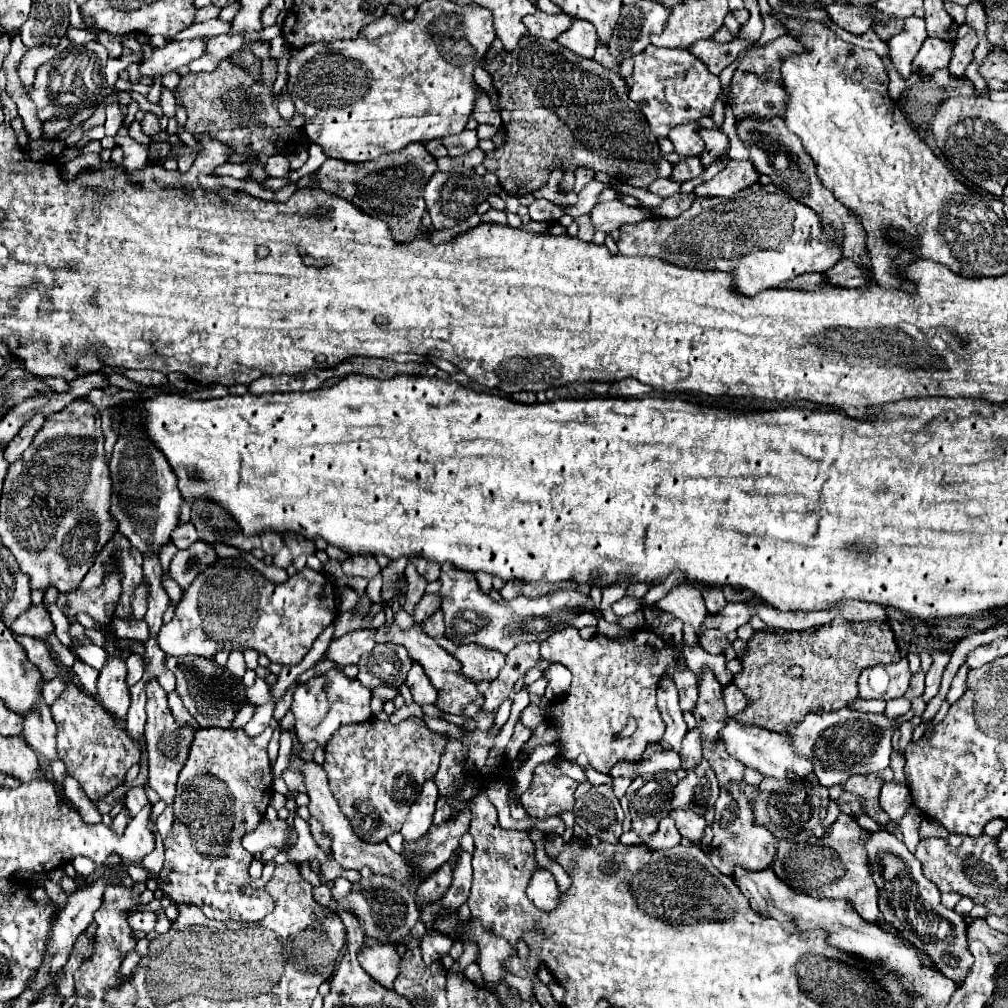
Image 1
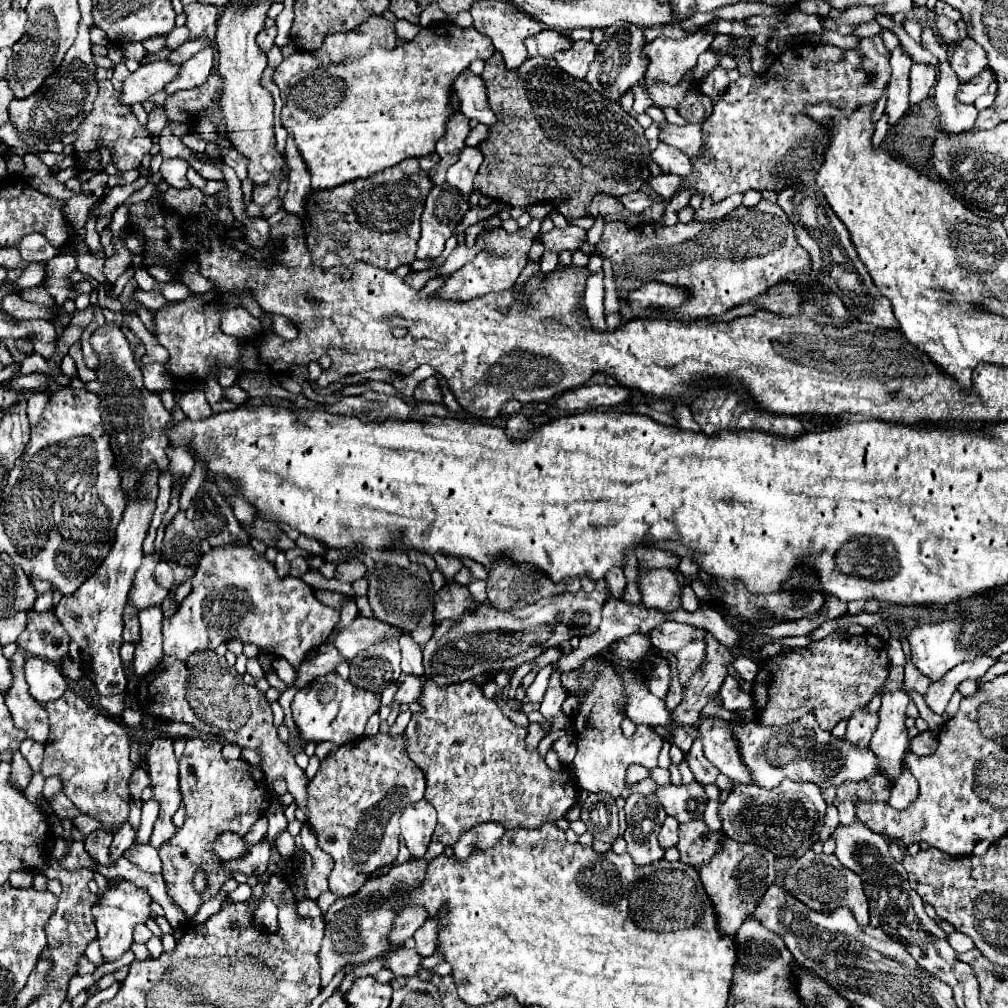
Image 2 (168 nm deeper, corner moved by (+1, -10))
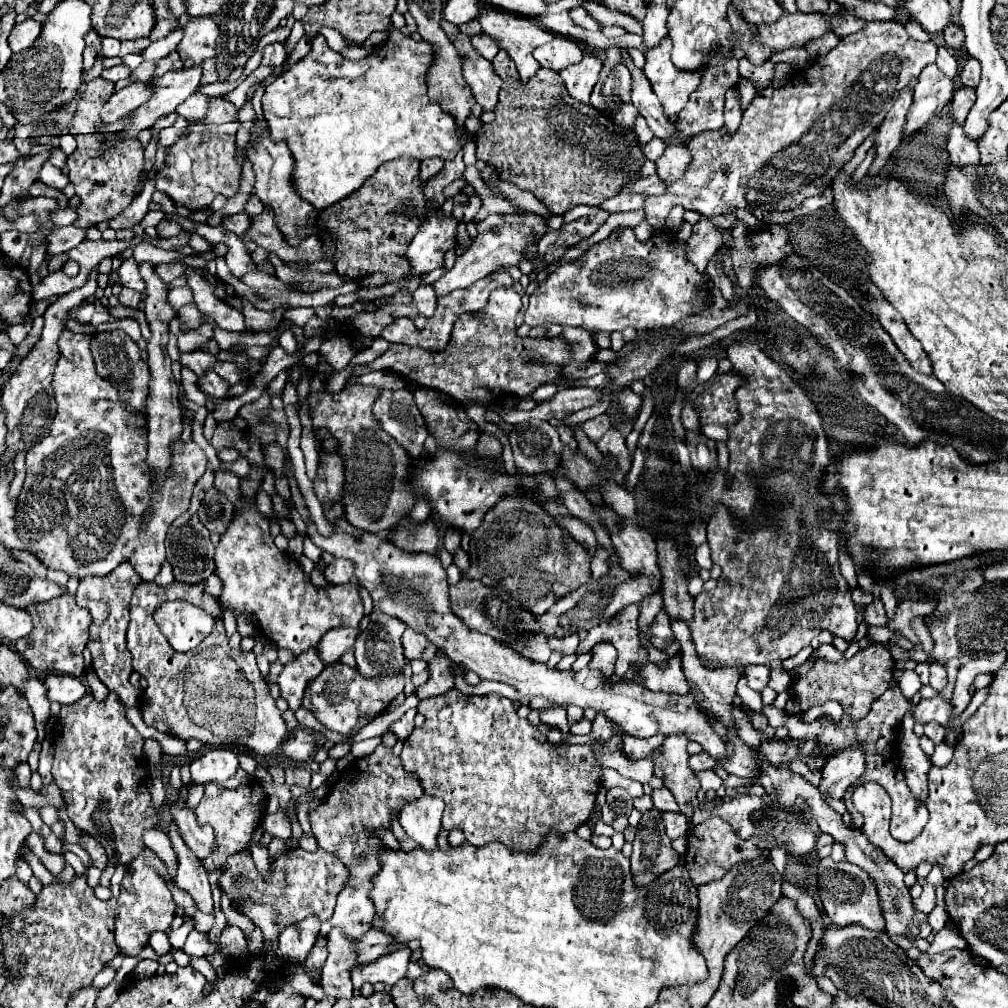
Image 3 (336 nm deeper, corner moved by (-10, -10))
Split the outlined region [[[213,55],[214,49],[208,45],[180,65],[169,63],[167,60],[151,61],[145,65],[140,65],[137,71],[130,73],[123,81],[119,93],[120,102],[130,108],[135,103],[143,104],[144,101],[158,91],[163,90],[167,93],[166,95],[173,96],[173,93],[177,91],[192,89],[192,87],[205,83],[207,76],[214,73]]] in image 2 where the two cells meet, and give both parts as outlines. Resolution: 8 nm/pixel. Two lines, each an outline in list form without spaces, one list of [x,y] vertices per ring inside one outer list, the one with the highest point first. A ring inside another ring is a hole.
[[[206,46],[189,60],[180,64],[177,75],[162,90],[168,96],[181,90],[192,89],[201,83],[205,83],[207,76],[214,73],[213,64],[214,49]]]
[[[151,61],[140,65],[134,73],[130,73],[122,83],[119,99],[122,105],[131,107],[135,103],[143,104],[151,95],[161,91],[165,85],[173,80],[180,65],[169,61]]]

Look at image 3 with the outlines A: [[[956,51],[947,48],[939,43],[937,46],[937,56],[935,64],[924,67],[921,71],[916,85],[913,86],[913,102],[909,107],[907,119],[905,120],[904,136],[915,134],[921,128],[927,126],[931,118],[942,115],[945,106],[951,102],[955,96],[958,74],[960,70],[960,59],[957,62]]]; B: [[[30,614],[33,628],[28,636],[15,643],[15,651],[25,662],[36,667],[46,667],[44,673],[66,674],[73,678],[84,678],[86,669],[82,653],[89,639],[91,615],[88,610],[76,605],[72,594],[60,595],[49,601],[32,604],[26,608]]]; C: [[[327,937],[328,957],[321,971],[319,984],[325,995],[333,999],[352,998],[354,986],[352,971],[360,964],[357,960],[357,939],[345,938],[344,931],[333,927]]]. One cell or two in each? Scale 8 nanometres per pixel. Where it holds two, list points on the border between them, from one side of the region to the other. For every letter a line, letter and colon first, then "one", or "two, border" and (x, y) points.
A: two, border (934, 64), (947, 76), (955, 80)
B: one
C: one

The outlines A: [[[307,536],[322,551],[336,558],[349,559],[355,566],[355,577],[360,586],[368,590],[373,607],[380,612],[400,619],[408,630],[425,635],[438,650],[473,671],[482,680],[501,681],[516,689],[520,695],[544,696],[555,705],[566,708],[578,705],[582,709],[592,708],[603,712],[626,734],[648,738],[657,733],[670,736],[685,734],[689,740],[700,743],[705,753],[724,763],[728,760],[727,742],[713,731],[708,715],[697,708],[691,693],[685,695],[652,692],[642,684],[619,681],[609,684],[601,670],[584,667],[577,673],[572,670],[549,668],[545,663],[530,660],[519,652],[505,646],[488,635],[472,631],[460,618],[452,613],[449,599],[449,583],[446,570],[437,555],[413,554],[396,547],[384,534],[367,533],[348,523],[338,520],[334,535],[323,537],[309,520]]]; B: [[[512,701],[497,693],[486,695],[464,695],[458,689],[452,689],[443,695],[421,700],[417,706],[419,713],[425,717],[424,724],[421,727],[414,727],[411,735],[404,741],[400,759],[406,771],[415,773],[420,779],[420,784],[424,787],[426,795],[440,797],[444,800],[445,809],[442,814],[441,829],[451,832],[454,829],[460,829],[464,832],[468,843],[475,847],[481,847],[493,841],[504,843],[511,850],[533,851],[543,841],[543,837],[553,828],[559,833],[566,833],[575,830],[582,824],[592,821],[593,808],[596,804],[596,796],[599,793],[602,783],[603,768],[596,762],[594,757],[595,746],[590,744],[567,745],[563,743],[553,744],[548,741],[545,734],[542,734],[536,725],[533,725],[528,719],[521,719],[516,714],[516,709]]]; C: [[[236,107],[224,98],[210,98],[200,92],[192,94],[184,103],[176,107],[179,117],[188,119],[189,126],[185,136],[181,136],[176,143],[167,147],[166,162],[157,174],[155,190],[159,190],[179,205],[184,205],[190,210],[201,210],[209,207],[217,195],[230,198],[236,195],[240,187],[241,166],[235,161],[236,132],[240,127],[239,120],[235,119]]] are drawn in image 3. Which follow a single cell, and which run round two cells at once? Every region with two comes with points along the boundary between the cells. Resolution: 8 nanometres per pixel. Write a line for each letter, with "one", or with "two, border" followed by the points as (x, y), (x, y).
A: one
B: one
C: two, border (211, 98), (208, 102), (207, 112), (201, 119), (197, 119), (190, 124)

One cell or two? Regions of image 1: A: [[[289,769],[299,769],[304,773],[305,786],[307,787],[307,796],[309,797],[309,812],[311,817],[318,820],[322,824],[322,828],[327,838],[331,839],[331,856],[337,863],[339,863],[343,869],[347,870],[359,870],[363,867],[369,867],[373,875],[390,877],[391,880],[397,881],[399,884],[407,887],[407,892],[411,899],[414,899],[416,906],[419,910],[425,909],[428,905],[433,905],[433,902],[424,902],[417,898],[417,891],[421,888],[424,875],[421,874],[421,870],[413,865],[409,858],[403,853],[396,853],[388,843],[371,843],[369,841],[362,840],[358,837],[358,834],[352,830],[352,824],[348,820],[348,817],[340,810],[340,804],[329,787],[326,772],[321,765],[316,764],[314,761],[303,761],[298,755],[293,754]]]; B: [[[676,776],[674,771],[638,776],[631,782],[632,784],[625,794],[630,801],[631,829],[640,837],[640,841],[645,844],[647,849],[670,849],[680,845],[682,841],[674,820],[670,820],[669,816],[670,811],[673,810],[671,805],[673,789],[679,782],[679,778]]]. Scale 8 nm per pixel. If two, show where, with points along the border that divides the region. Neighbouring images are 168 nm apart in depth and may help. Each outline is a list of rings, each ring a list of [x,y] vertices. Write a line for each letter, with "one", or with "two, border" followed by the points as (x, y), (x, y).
A: one
B: two, border (668, 816), (664, 816), (659, 821), (657, 827), (646, 840), (646, 843)

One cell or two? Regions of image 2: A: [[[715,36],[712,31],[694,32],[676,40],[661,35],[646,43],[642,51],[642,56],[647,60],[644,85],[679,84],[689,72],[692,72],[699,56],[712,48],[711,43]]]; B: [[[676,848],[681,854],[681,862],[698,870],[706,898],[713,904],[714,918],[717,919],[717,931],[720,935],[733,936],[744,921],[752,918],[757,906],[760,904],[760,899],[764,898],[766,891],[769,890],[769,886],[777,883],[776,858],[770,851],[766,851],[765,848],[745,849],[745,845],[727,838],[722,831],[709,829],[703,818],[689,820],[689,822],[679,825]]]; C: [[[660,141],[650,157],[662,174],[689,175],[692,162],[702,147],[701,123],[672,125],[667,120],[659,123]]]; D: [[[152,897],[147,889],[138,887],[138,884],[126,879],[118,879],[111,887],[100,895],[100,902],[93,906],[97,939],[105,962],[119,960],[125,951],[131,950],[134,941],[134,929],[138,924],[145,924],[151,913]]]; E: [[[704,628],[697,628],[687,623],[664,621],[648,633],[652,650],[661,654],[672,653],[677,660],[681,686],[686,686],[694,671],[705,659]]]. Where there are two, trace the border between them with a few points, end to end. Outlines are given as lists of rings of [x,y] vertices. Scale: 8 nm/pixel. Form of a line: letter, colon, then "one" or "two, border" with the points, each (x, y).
A: one
B: two, border (724, 836), (722, 847), (699, 870)
C: two, border (660, 142), (666, 142), (682, 150), (692, 160)
D: one
E: two, border (703, 640), (692, 640), (680, 646), (672, 653)

